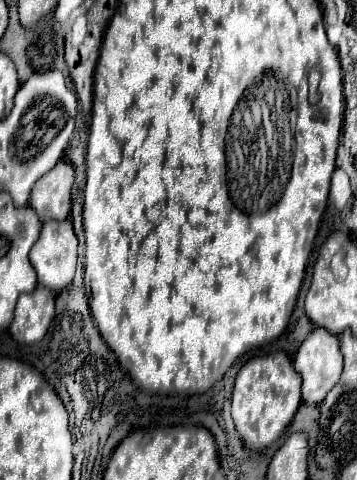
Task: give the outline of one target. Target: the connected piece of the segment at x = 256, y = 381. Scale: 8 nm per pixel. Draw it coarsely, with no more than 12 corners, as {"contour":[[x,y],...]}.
{"contour":[[285,352],[247,360],[231,416],[245,448],[269,448],[301,404]]}

